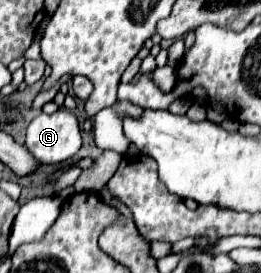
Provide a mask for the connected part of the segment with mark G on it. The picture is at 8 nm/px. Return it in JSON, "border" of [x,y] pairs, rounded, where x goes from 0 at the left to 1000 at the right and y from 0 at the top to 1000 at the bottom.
{"border":[[[230,396],[207,418],[146,418],[100,484],[100,542],[161,601],[230,601],[314,535],[307,462],[284,410]]]}

